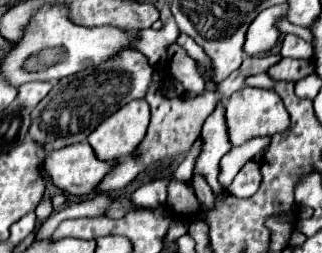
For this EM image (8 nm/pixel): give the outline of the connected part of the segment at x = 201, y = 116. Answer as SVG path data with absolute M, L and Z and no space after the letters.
M271 54L271 56L265 56L265 58L245 58L243 64L233 72L229 74L229 78L225 78L219 88L215 92L203 92L201 96L193 98L193 100L181 100L181 98L165 98L161 94L161 84L157 82L151 82L149 84L149 90L147 90L147 96L145 100L149 102L151 106L151 124L149 124L149 130L147 130L147 136L145 140L141 142L141 146L137 148L135 156L127 156L127 158L121 158L119 160L119 166L107 174L107 178L103 178L103 182L99 184L99 192L111 192L111 190L121 190L125 188L139 172L143 172L145 168L153 166L153 164L163 164L167 162L169 158L181 158L189 152L191 144L195 142L195 138L199 136L201 132L201 126L203 122L207 120L207 116L213 112L215 104L219 100L227 100L233 92L237 92L239 88L245 86L245 80L249 76L255 76L255 74L261 74L261 72L267 72L271 66L275 66L277 62L281 60L279 54Z

